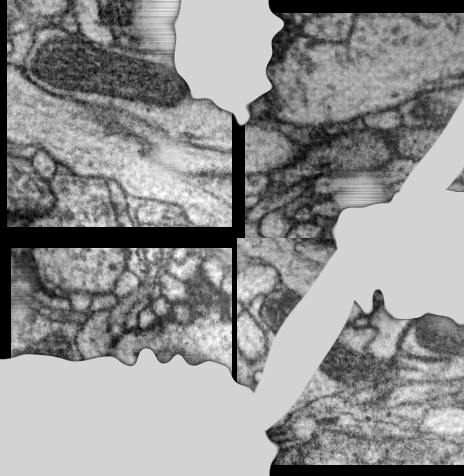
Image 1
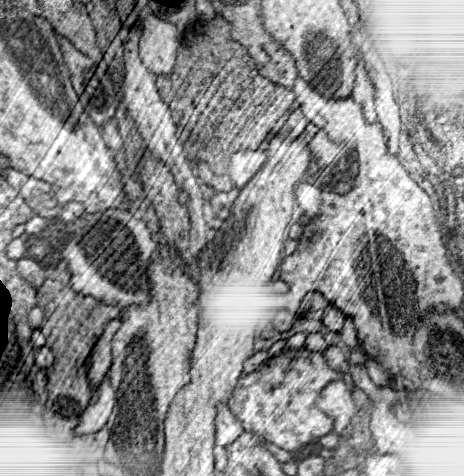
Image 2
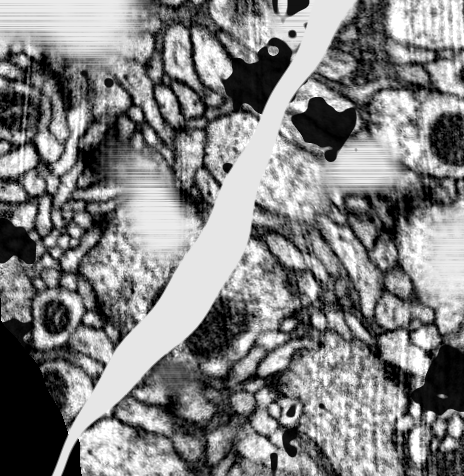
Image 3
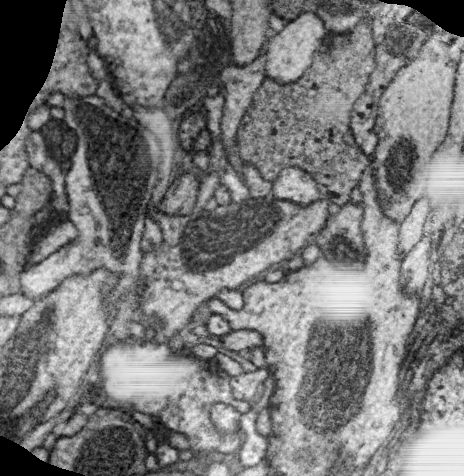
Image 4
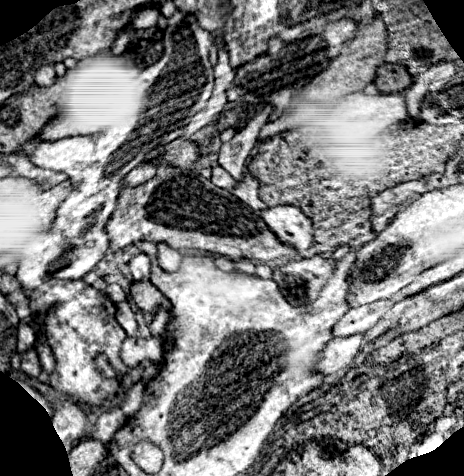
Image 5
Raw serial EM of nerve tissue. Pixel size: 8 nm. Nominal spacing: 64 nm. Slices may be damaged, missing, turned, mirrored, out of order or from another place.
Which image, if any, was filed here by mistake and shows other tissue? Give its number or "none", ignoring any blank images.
3

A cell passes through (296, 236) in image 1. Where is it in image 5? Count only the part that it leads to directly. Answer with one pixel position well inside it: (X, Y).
(287, 222)

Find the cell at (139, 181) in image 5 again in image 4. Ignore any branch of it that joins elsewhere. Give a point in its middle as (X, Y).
(152, 236)

